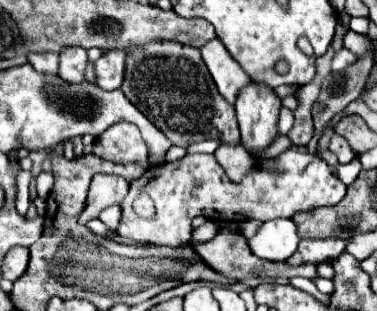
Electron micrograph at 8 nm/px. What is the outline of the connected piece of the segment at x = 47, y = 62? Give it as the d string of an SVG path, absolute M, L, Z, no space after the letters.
M33 53L29 59L29 65L39 73L59 73L59 55L55 53Z

